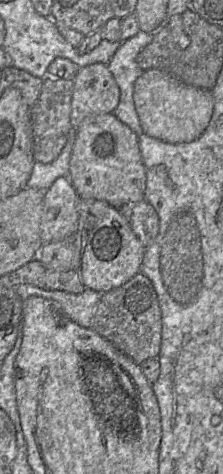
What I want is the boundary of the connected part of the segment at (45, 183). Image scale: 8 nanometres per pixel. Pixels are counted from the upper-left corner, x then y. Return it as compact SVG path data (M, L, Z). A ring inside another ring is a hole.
M75 130L71 132L64 149L56 160L49 164L42 164L39 162L34 163L33 171L28 181L27 187L46 191L58 178L69 178L70 161L74 145Z

